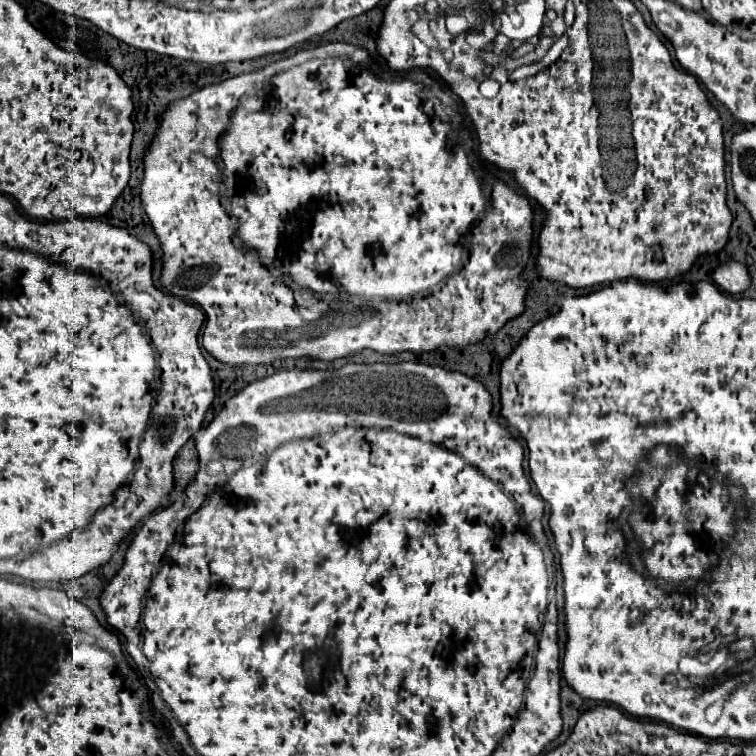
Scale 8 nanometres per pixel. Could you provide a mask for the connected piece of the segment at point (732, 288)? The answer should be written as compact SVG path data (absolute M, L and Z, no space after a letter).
M726 261L726 263L720 263L714 271L712 271L712 283L730 293L730 295L738 295L742 291L746 291L750 287L750 273L746 269L744 263L738 263L738 261Z

